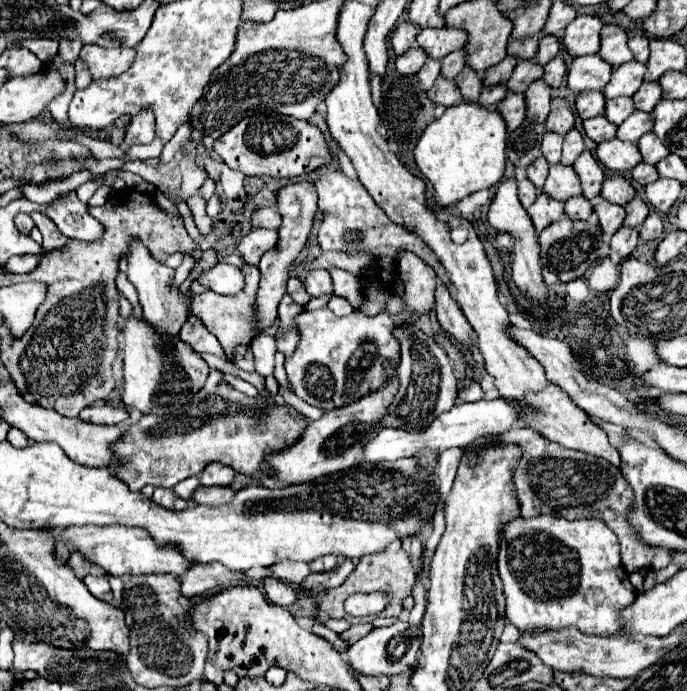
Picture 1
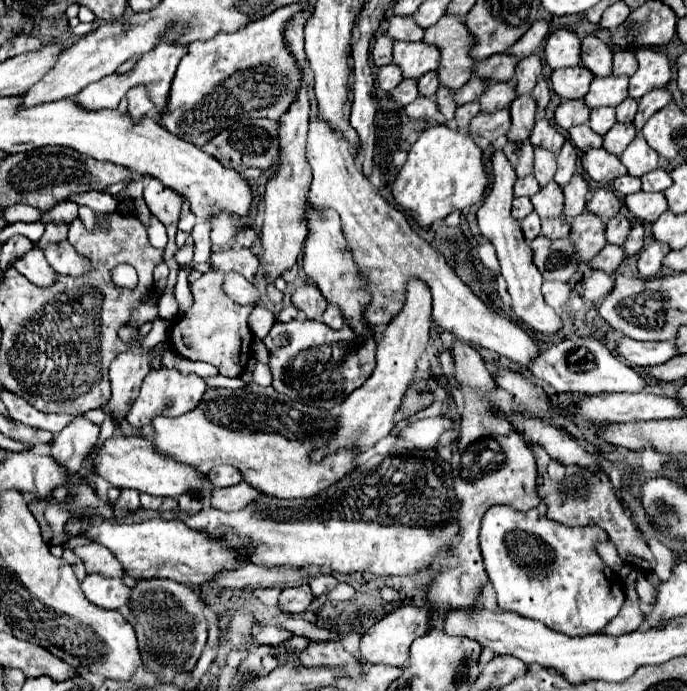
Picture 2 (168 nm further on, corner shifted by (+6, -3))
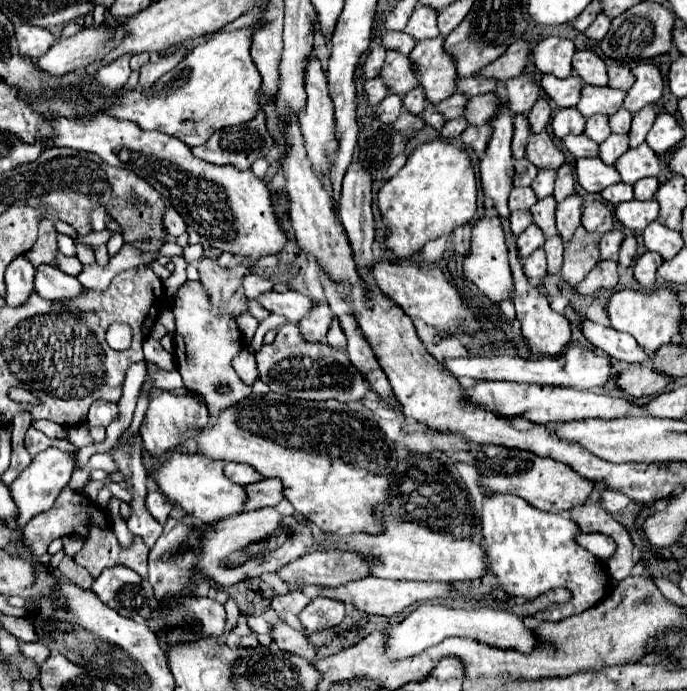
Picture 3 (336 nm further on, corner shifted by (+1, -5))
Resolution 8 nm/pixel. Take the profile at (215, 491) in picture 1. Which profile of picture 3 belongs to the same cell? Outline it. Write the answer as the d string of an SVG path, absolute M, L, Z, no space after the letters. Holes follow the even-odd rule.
M263 479L259 483L247 485L247 505L245 511L273 507L283 501L283 483L279 479Z

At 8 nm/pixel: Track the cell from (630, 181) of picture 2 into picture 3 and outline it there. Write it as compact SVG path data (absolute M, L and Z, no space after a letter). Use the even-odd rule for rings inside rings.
M617 183L617 185L603 189L601 197L603 197L603 201L613 203L613 205L623 203L623 201L631 201L633 199L633 187L627 185L627 183Z

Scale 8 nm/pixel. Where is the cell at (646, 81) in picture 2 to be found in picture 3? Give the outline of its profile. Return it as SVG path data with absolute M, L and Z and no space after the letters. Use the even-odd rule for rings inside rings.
M645 61L635 65L631 69L631 73L635 75L635 83L627 91L623 107L629 113L637 113L645 105L657 103L661 99L661 95L663 95L663 77L661 77L661 73L655 65L645 63Z

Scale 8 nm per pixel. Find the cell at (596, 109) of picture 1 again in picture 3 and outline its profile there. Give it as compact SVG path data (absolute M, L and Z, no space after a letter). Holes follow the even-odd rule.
M559 109L551 119L551 129L557 139L563 139L571 133L581 135L585 129L585 117L581 117L577 109Z

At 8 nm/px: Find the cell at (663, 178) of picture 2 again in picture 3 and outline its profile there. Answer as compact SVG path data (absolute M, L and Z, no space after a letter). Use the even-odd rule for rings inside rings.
M645 177L645 179L641 179L639 183L633 185L633 189L635 189L635 199L639 199L639 201L649 201L649 199L653 199L657 187L659 187L659 181L657 181L655 177Z

